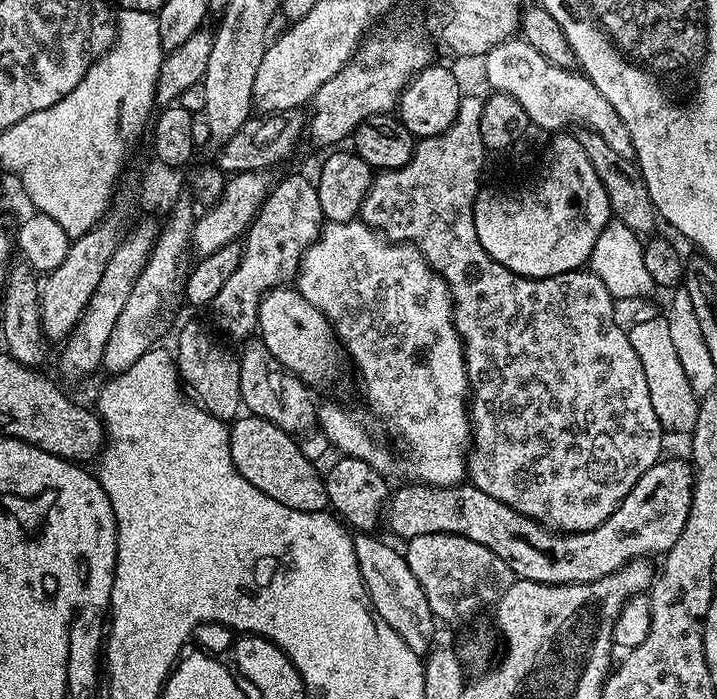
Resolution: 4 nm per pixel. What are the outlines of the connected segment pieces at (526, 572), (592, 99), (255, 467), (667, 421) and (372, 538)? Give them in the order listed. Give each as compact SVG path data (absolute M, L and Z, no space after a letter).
M661 458L656 461L638 482L622 498L618 510L606 518L594 530L585 532L557 532L551 528L541 526L537 520L531 520L526 514L506 506L506 502L498 502L498 498L490 498L486 490L478 490L471 482L461 482L452 485L451 488L433 488L431 485L423 485L419 482L408 482L405 488L400 488L391 493L382 517L383 523L388 523L388 528L396 536L401 536L404 542L444 532L447 536L465 536L470 542L478 542L478 546L486 546L506 566L510 566L513 577L539 584L581 584L582 582L594 582L598 578L606 578L614 574L622 566L626 566L631 560L659 557L668 552L674 542L678 542L678 534L682 534L682 526L686 526L686 514L690 514L690 502L692 501L692 465L687 459L667 460Z
M523 38L503 40L494 46L488 51L486 63L489 89L518 98L518 102L522 102L522 110L526 110L529 121L535 127L537 124L540 128L556 128L560 120L574 116L584 124L582 126L597 132L602 142L606 142L606 146L610 146L610 150L614 150L621 160L628 162L635 157L634 142L630 138L630 130L626 130L626 122L618 118L618 110L606 102L602 90L598 90L598 86L594 86L587 76L554 66Z
M251 414L241 415L229 427L231 460L252 486L292 510L310 513L327 511L330 502L323 475L317 470L315 461L304 454L295 440L291 433L282 430L276 423Z
M660 314L660 316L644 318L631 327L629 326L627 334L630 338L630 346L638 355L642 370L645 371L651 405L654 407L655 414L658 415L660 425L667 433L689 435L697 421L700 400L690 388L686 372L673 347L667 317Z
M362 534L353 539L354 554L358 558L358 570L362 570L364 585L368 591L368 597L372 599L372 609L378 613L414 650L418 657L425 657L434 647L432 639L436 636L438 621L430 610L430 602L426 602L426 594L422 594L422 586L418 586L418 578L414 578L414 570L410 570L408 557L403 551L391 548L383 544L376 534Z

